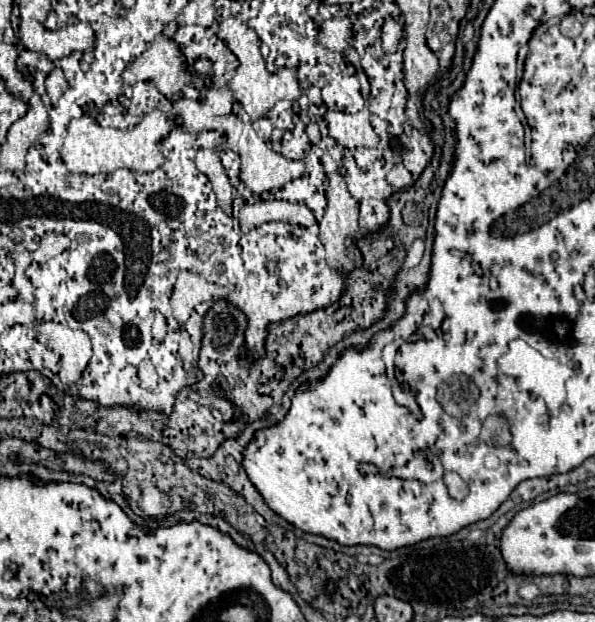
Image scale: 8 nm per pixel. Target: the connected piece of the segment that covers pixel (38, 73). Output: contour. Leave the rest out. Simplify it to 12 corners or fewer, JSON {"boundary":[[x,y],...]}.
{"boundary":[[17,44],[21,70],[34,77],[36,91],[45,89],[51,62]]}

